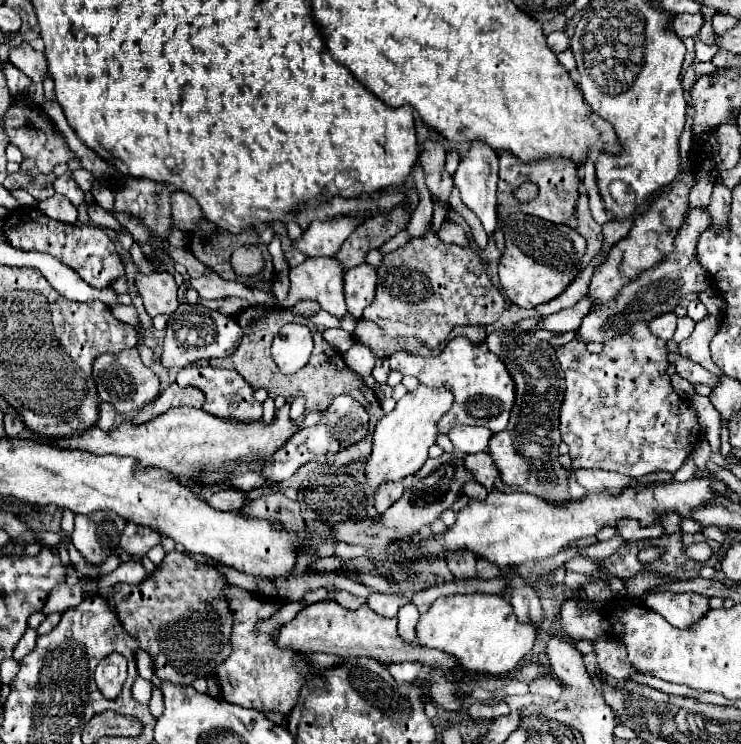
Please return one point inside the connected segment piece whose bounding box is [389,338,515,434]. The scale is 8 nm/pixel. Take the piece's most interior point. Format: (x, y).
(484, 392)

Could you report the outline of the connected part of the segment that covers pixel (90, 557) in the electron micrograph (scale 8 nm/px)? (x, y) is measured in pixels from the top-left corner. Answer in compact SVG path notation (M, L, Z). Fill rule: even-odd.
M75 514L75 530L71 534L73 546L87 562L101 564L117 548L125 524L127 522L117 514L95 514L93 518Z

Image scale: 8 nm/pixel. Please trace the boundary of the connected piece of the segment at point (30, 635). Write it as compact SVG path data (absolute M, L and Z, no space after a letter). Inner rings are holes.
M27 628L25 634L23 634L23 638L17 642L17 646L13 650L13 658L21 660L25 654L29 654L35 648L35 640L37 640L37 632L33 628Z

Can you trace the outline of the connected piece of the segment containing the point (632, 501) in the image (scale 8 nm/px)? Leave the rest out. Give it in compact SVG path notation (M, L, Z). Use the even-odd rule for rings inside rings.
M707 476L691 478L685 482L631 482L619 492L593 490L579 500L569 500L569 504L549 504L549 500L537 500L525 492L511 490L491 490L483 502L471 500L459 510L457 522L445 532L445 536L425 536L421 538L423 554L445 554L447 550L467 548L477 556L497 564L497 566L517 566L525 560L551 558L563 548L575 544L585 536L595 536L601 528L617 528L619 520L631 518L641 526L659 524L667 512L675 512L681 518L691 518L693 512L715 498L711 488L713 480Z

